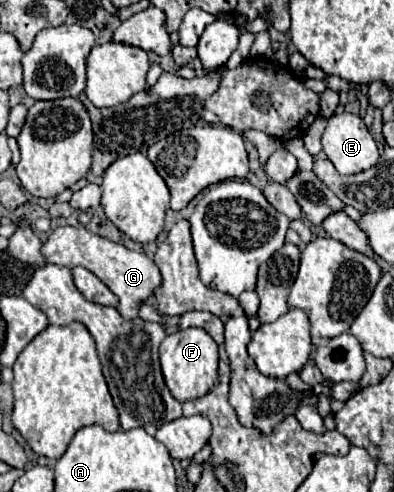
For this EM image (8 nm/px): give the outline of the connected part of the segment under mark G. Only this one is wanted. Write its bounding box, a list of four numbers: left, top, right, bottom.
[42,227,160,319]

